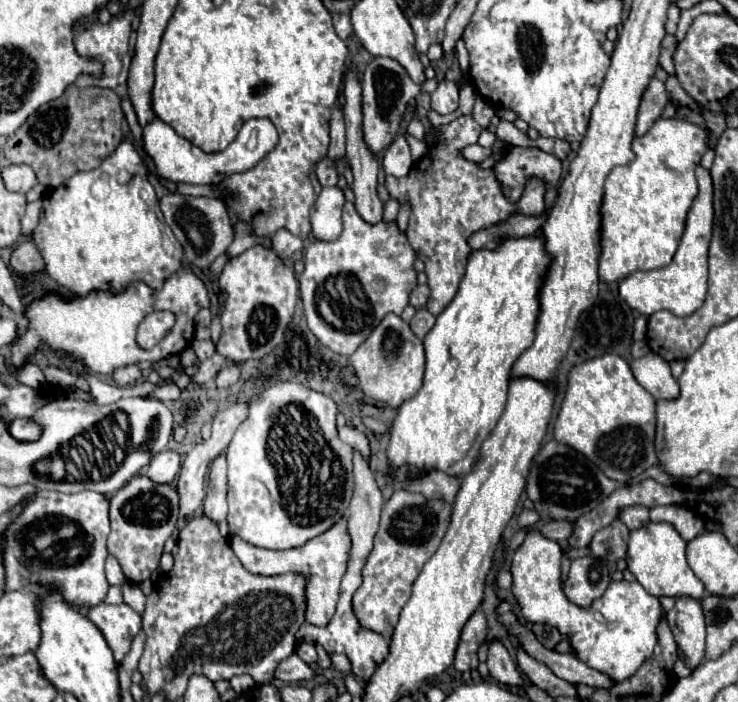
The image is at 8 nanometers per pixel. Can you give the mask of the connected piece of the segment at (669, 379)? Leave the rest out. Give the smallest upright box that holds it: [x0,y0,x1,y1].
[630,352,680,400]

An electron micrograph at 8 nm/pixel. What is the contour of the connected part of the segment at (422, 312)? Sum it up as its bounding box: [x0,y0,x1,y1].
[410,308,436,338]

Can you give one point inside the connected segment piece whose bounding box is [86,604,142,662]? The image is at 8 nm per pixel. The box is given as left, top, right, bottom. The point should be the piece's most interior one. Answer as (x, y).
(119, 623)

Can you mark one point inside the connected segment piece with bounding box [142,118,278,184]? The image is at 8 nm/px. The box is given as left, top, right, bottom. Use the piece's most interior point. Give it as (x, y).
(176, 160)

